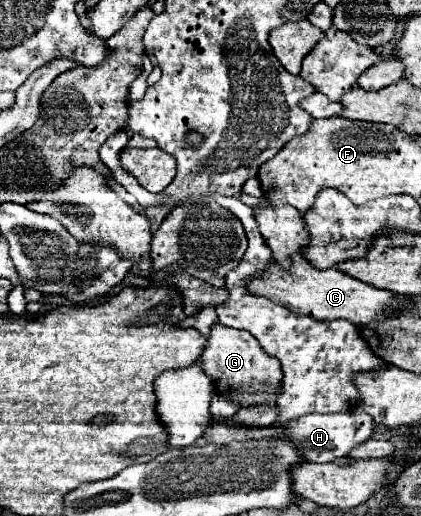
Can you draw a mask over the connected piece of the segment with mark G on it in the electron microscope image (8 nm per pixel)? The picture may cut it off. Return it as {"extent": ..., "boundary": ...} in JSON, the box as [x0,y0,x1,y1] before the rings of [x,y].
{"extent":[202,323,282,407],"boundary":[[[220,323],[212,327],[212,333],[208,337],[208,345],[202,353],[202,369],[206,375],[212,377],[220,393],[228,391],[224,395],[234,401],[240,401],[244,407],[254,403],[274,403],[276,389],[280,387],[280,379],[282,379],[282,369],[278,359],[266,355],[266,351],[258,347],[258,341],[248,331],[230,329]]]}

